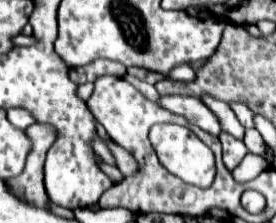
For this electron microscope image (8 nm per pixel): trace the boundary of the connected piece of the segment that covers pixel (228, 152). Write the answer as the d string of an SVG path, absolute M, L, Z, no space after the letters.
M225 132L219 134L219 140L223 144L223 164L227 166L227 170L233 170L245 158L247 146L241 140L237 140Z

